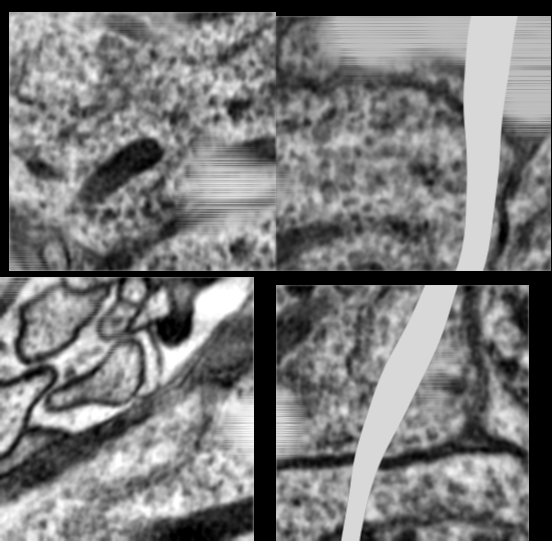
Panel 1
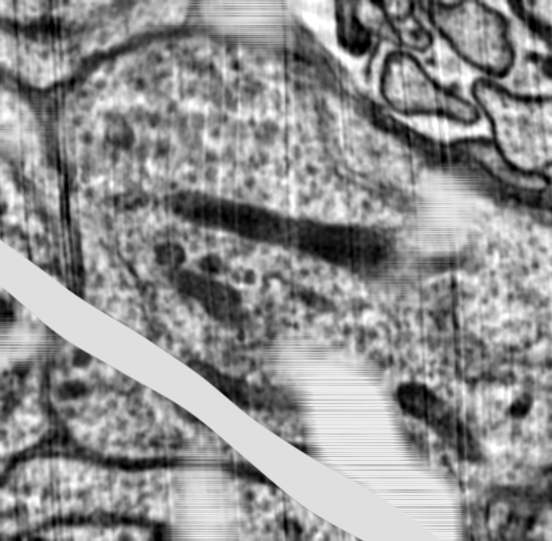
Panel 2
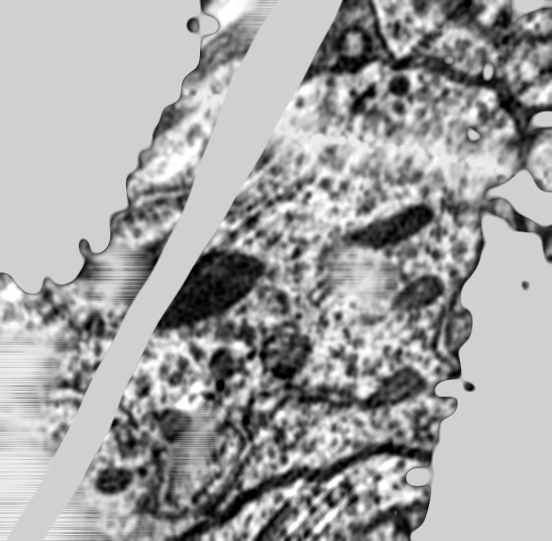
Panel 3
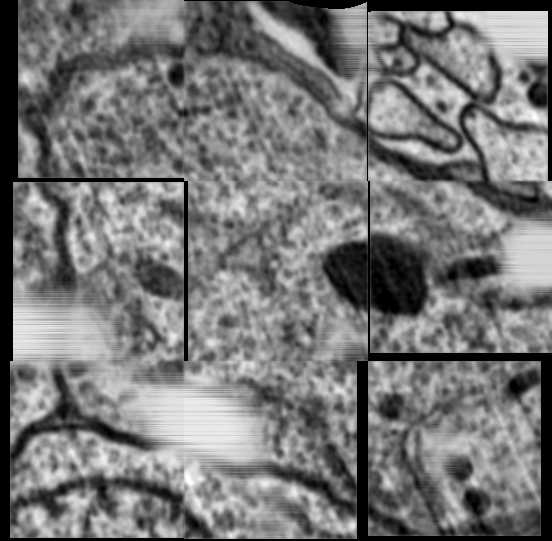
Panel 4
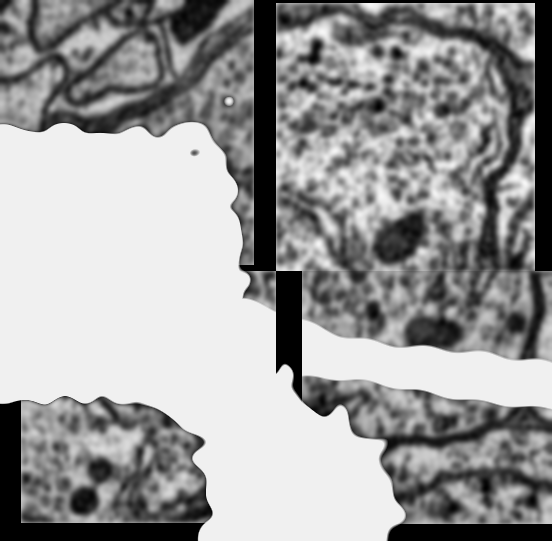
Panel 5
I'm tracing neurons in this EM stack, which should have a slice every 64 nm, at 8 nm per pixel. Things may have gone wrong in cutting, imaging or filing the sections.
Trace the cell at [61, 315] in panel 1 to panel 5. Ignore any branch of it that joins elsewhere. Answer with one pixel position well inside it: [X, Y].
[60, 5]

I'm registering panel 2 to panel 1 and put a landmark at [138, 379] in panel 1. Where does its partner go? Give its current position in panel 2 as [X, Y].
[387, 89]

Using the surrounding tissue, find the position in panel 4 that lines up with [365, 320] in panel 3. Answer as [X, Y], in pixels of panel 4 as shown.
[217, 309]

